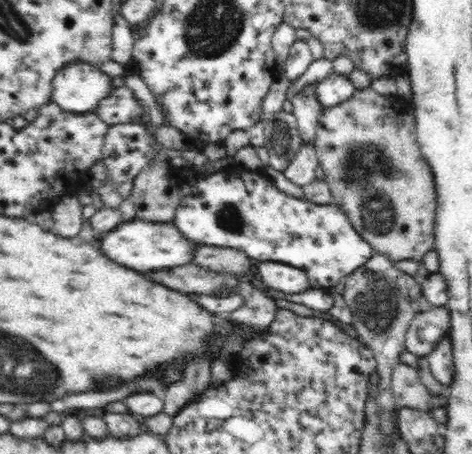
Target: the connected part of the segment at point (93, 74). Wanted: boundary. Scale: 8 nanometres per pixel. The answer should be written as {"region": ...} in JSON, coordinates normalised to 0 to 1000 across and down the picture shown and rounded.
{"region":[[[157,134],[138,141],[131,152],[119,156],[110,174],[108,222],[150,249],[199,249],[208,227],[242,194],[233,170],[212,152],[212,145],[186,137]]]}

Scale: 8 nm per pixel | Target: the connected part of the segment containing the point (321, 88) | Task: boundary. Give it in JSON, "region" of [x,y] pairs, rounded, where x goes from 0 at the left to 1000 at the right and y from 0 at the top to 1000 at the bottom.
{"region":[[[710,159],[667,183],[665,192],[682,238],[712,233],[737,220],[756,196],[737,167]]]}

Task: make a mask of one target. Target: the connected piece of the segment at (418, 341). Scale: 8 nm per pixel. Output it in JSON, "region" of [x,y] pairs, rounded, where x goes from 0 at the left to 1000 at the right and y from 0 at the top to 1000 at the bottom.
{"region":[[[919,674],[919,681],[881,692],[860,731],[858,769],[879,784],[905,786],[949,740],[953,700],[945,674]]]}

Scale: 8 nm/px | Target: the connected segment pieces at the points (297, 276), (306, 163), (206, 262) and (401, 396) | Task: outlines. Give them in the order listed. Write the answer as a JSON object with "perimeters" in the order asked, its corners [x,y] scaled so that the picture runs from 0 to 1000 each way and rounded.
{"perimeters":[[[[551,575],[542,586],[555,621],[572,634],[631,648],[659,632],[648,601],[625,586],[589,575]]],[[[642,315],[627,344],[600,374],[614,401],[646,412],[669,394],[669,370],[676,366],[674,341],[665,317]]],[[[441,540],[415,542],[407,577],[460,601],[487,601],[500,608],[523,606],[534,586],[528,564],[511,551]]],[[[852,797],[831,815],[826,852],[841,899],[873,899],[915,907],[917,872],[892,839],[888,817]]]]}

